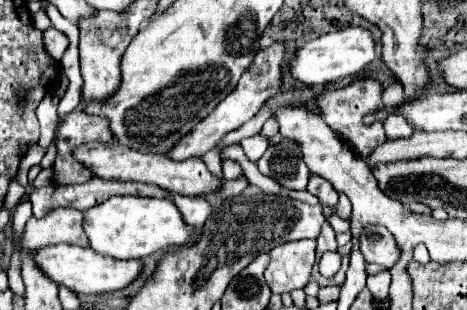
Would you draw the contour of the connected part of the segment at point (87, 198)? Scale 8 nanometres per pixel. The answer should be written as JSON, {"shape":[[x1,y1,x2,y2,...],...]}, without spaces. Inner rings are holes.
{"shape":[[92,178,90,182,84,184,74,184,74,186,46,186,46,188,36,188,30,194,30,202,32,202,32,210,36,218,46,216,50,210,54,208,76,208,76,210,88,210,92,206,98,206,102,202,106,202,108,198,116,196,116,194,132,194,132,196,154,196,154,198,168,198,172,196,172,192,166,192,164,188,154,188,150,184,138,184,138,182,122,182,122,180,100,180,100,178]]}

